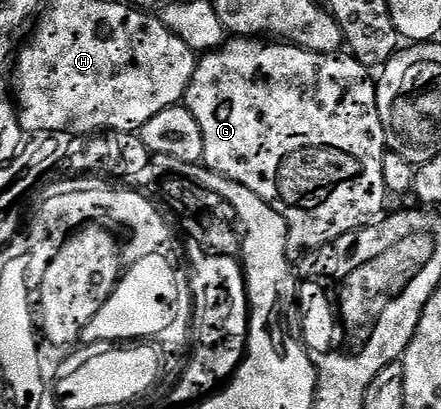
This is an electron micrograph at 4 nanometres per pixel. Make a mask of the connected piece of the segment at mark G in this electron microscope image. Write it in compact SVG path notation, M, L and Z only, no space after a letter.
M234 36L232 39L226 40L221 48L204 54L198 60L195 75L191 75L191 83L187 87L183 103L189 108L191 115L195 115L195 123L199 123L199 131L203 131L201 161L205 168L247 187L247 191L255 191L255 195L259 195L259 199L263 199L271 208L279 211L279 215L283 215L289 228L289 238L285 250L289 252L290 257L308 258L309 253L315 252L316 249L321 249L324 245L332 246L337 238L363 229L366 225L374 224L386 212L387 190L383 179L383 159L387 152L387 146L383 123L379 119L377 110L377 83L374 74L364 65L359 64L353 56L346 55L341 51L312 53L303 47L282 43L277 39L264 41L256 37Z

